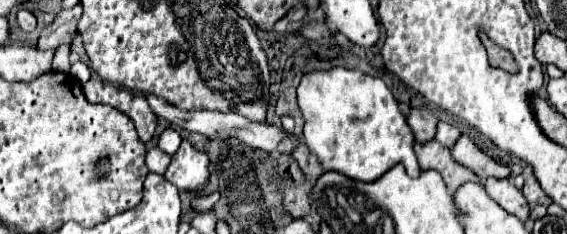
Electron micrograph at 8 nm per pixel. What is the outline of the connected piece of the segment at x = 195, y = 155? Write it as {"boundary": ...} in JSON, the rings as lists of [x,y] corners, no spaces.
{"boundary":[[[182,140],[164,178],[180,190],[202,192],[208,184],[208,156],[196,150],[188,140]]]}

